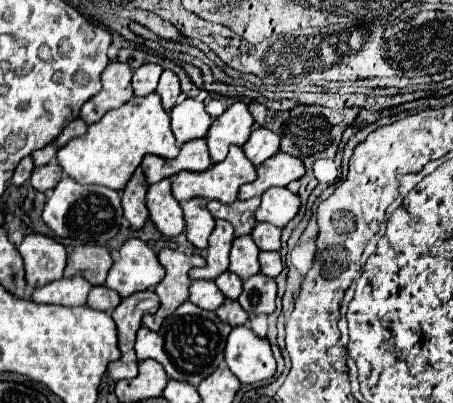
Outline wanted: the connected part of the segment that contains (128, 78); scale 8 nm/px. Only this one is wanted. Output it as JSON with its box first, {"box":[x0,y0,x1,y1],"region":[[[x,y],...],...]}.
{"box":[80,60,132,124],"region":[[[114,60],[102,72],[102,90],[82,106],[80,116],[86,120],[86,124],[92,124],[108,110],[120,108],[132,96],[132,68]]]}

